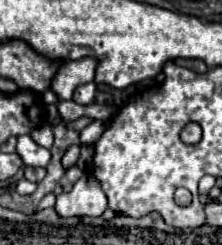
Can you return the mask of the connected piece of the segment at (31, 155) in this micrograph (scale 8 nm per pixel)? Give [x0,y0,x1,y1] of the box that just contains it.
[16,135,50,167]

